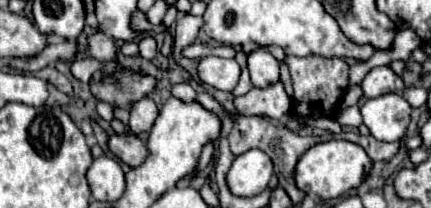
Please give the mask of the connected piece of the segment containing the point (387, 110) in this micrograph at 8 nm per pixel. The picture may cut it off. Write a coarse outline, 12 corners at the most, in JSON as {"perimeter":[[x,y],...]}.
{"perimeter":[[399,94],[367,100],[361,116],[373,138],[397,142],[411,106]]}

